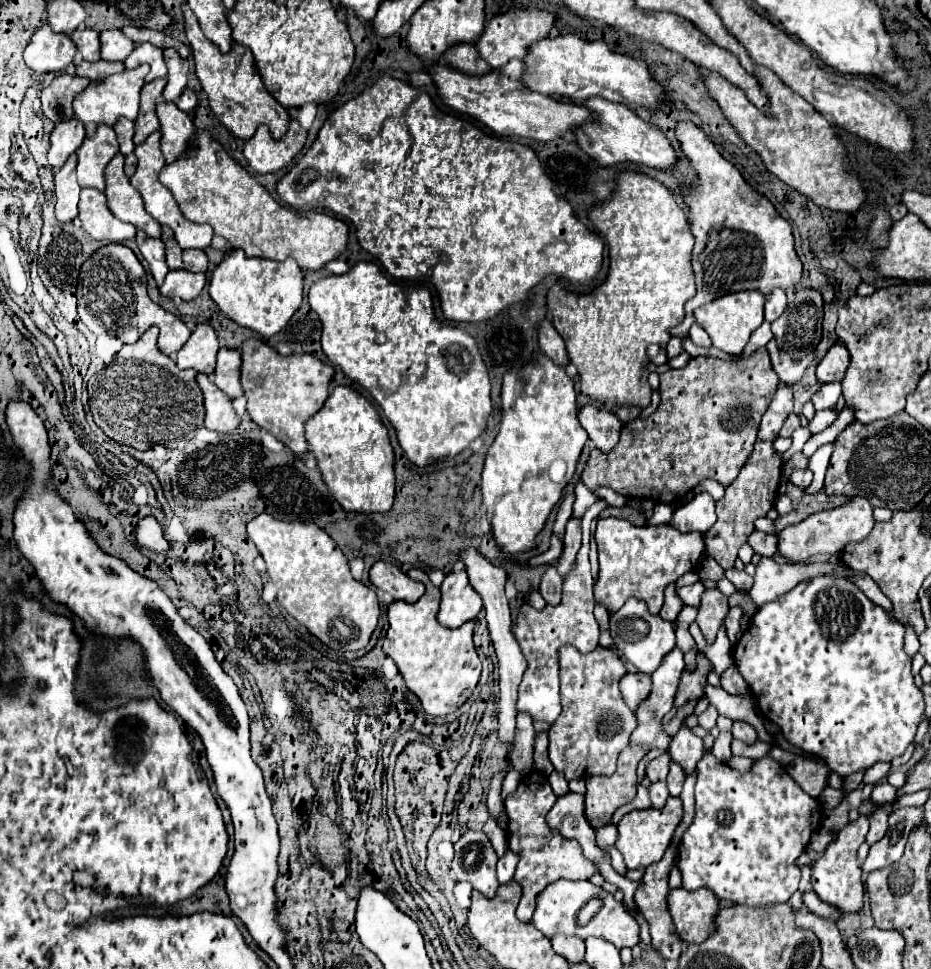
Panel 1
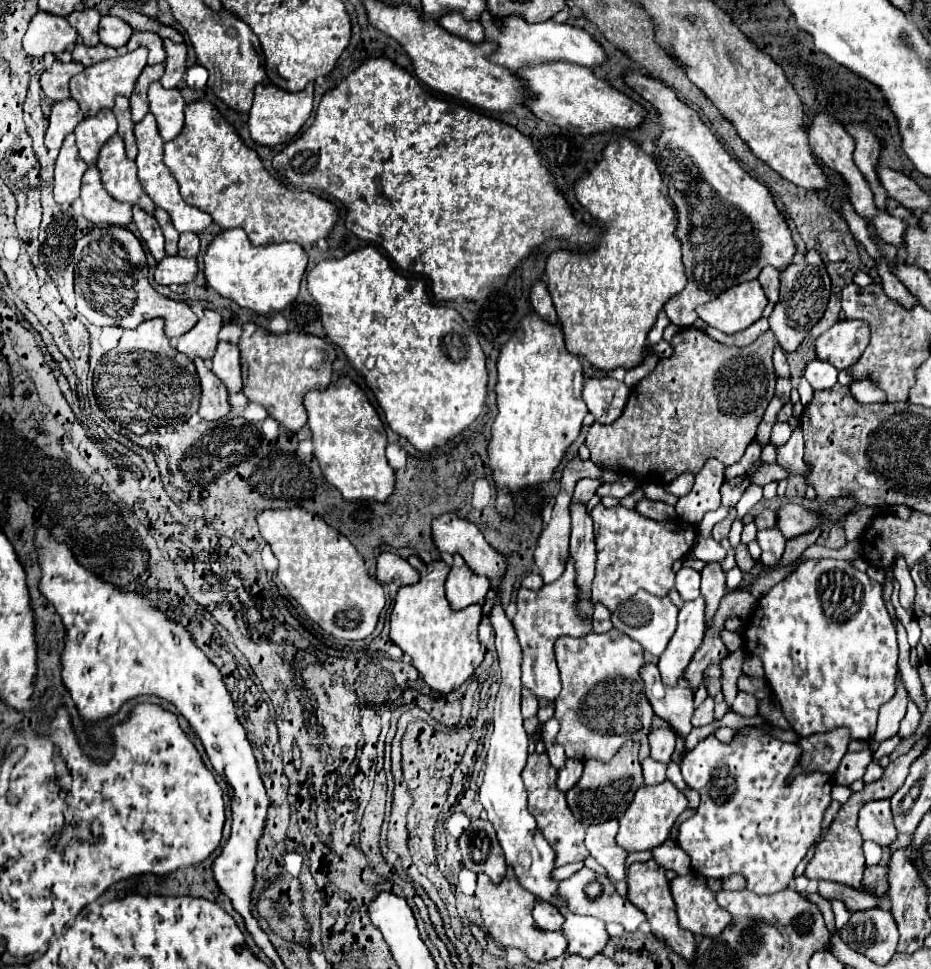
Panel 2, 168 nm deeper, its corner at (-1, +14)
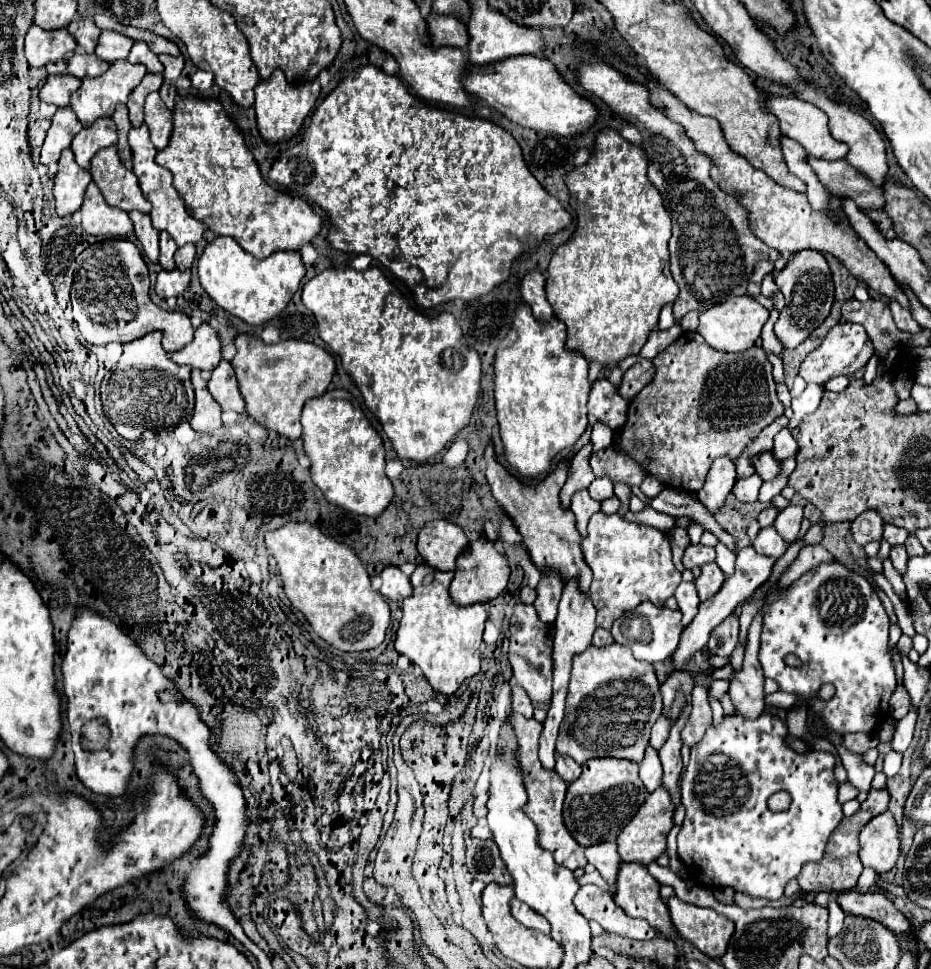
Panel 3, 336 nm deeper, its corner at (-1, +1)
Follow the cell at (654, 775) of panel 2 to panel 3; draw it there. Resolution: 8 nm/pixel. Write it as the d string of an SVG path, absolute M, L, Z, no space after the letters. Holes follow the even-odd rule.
M647 747L645 749L645 757L643 761L639 763L639 777L641 781L645 783L647 791L655 791L661 783L661 775L663 775L663 767L661 767L661 761L657 757L657 751L655 747Z

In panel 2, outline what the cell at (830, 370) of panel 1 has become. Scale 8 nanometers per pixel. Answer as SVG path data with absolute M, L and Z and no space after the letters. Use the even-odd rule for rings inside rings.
M839 320L815 342L817 358L833 364L837 370L849 368L859 360L869 344L869 326L861 320Z

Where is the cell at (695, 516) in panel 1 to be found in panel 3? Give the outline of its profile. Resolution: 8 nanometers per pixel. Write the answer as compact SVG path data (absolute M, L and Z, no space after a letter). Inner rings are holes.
M723 455L713 461L711 471L705 479L703 489L699 489L699 501L711 511L719 511L725 505L725 497L731 493L735 485L735 463L729 455Z

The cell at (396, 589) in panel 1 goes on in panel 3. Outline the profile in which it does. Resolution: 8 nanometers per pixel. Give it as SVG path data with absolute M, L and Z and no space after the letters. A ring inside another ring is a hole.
M385 567L381 573L383 585L381 595L391 601L403 601L405 597L411 597L411 583L405 573L401 573L399 567Z

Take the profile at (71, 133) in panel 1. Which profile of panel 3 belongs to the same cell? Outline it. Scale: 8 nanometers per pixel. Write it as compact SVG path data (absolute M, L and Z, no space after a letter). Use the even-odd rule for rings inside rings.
M71 107L57 109L57 113L51 119L51 127L47 131L43 149L41 149L41 163L51 165L59 161L59 155L63 149L67 149L73 141L73 137L83 129L77 115Z

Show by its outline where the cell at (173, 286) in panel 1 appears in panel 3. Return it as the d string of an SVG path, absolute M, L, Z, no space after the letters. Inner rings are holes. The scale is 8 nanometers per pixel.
M177 269L175 271L161 271L157 275L155 291L161 299L163 297L177 297L189 287L189 279L191 279L191 271L177 271Z

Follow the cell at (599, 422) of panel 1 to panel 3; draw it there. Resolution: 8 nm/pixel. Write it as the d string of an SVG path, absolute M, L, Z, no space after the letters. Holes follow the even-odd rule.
M597 379L593 383L587 409L597 417L597 421L609 425L613 431L619 431L627 421L627 401L607 379Z

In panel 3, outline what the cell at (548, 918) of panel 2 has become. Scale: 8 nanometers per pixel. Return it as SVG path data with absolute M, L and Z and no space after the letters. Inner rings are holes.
M511 899L511 915L519 921L519 923L523 923L525 927L529 927L529 929L537 929L537 931L543 931L543 933L547 933L549 935L549 931L551 931L551 925L547 923L547 919L543 919L539 913L535 913L531 907L527 907L525 903L519 903L519 899Z

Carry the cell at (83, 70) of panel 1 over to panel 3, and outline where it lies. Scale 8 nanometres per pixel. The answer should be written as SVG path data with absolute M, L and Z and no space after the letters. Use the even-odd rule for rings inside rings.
M73 53L73 57L67 61L67 73L77 75L79 79L85 77L99 77L109 69L109 63L101 61L97 55L87 53ZM75 71L75 73L73 73Z

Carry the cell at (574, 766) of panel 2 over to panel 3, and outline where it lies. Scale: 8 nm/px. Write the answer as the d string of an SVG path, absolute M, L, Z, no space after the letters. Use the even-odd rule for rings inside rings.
M555 755L555 771L561 775L561 779L565 783L571 783L579 777L581 773L581 765L575 763L575 759L567 759L565 755Z

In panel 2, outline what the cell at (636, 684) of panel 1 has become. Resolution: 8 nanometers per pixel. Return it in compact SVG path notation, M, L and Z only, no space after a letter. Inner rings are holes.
M649 662L643 664L639 676L643 678L645 694L655 714L665 718L671 724L671 728L675 728L675 734L687 736L693 728L691 716L695 708L693 708L693 692L687 686L685 678L681 677L673 688L663 688L657 666Z

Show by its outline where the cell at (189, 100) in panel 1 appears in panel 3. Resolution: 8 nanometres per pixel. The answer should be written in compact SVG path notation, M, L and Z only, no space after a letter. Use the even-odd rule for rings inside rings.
M197 71L197 73L191 77L191 83L193 83L195 89L207 91L207 89L213 85L213 75L211 75L211 71Z

